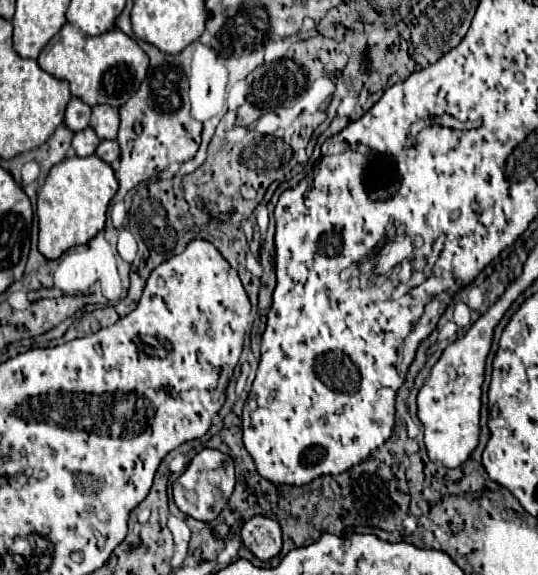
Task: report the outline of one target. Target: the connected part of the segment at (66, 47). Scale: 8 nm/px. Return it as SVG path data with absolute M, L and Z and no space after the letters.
M68 23L48 41L36 61L52 77L68 81L72 97L78 97L90 107L110 105L114 109L120 109L136 93L148 69L148 55L122 31L112 29L96 37L86 37Z

